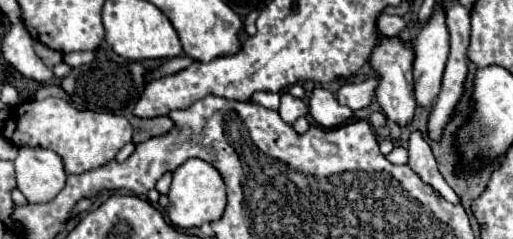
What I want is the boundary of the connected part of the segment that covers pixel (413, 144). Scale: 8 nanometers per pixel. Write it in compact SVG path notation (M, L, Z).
M419 131L410 135L408 154L408 165L412 169L415 169L415 173L425 183L429 183L431 187L435 187L449 203L461 205L461 199L455 195L455 191L445 183L445 179L437 171L437 161L435 161L435 157L431 153L431 147L429 147L429 143L423 139L423 135Z

